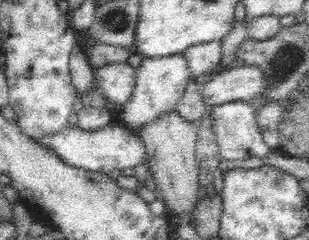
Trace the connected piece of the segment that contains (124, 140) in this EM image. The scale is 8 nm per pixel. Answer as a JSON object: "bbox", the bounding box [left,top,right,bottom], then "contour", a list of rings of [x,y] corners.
{"bbox":[35,125,148,174],"contour":[[[68,125],[56,133],[56,135],[42,136],[35,139],[36,142],[46,146],[58,155],[64,164],[79,168],[80,170],[100,172],[108,174],[114,170],[133,169],[143,164],[147,166],[148,153],[144,143],[139,139],[135,132],[132,132],[122,125],[106,125],[98,131],[83,131],[77,126],[70,129]]]}

